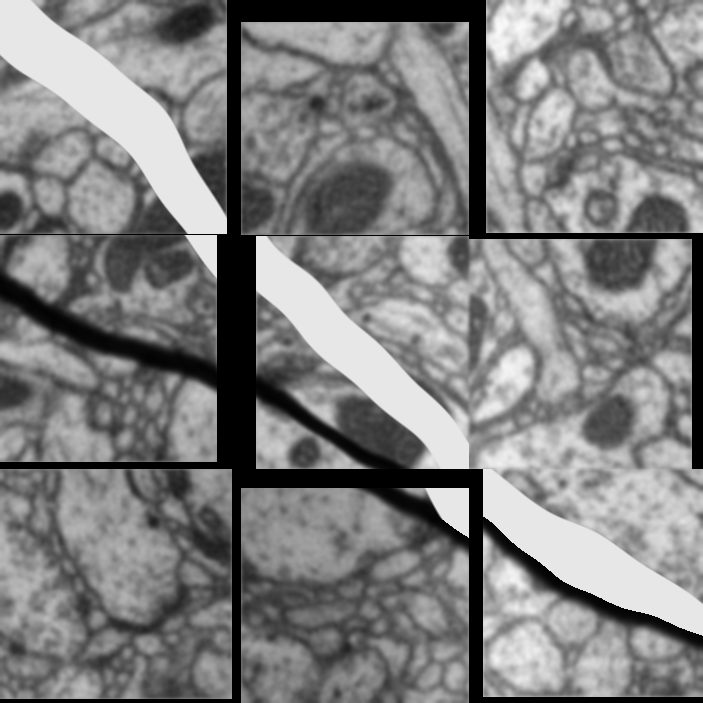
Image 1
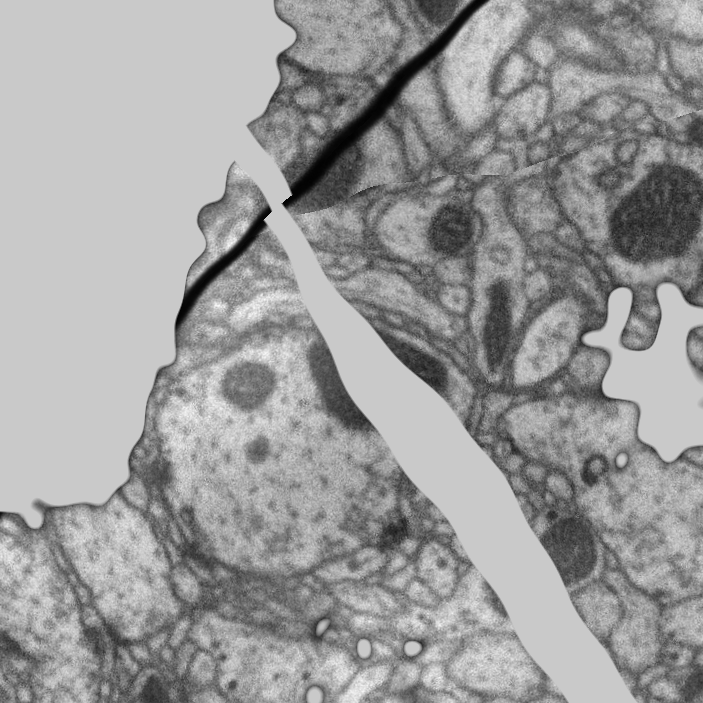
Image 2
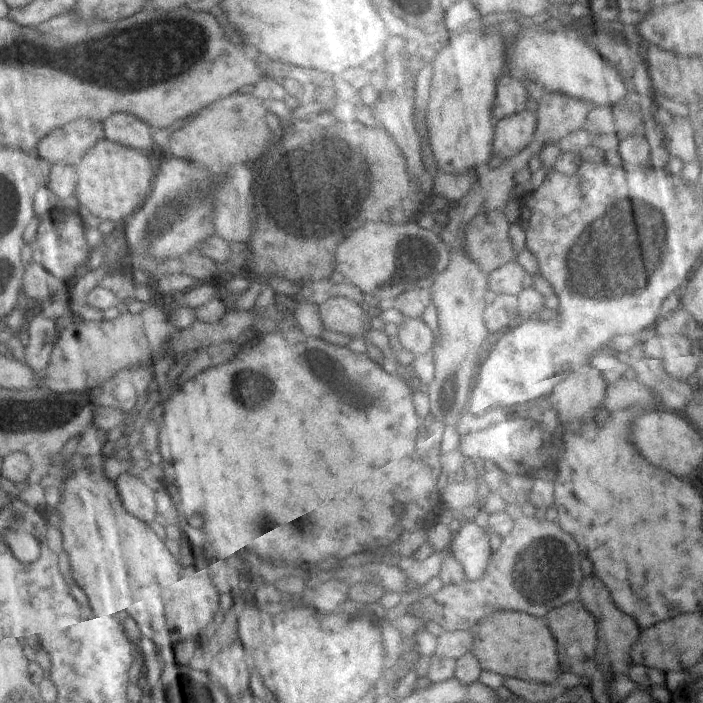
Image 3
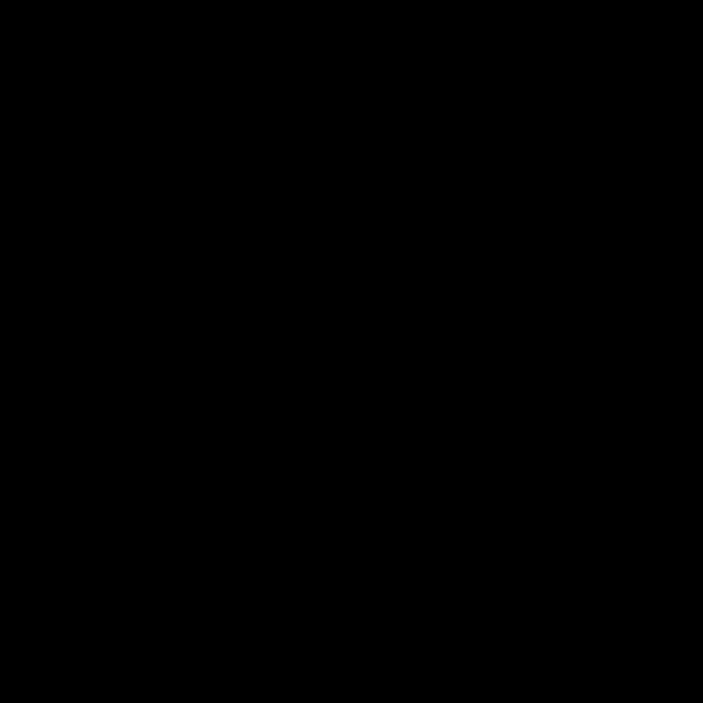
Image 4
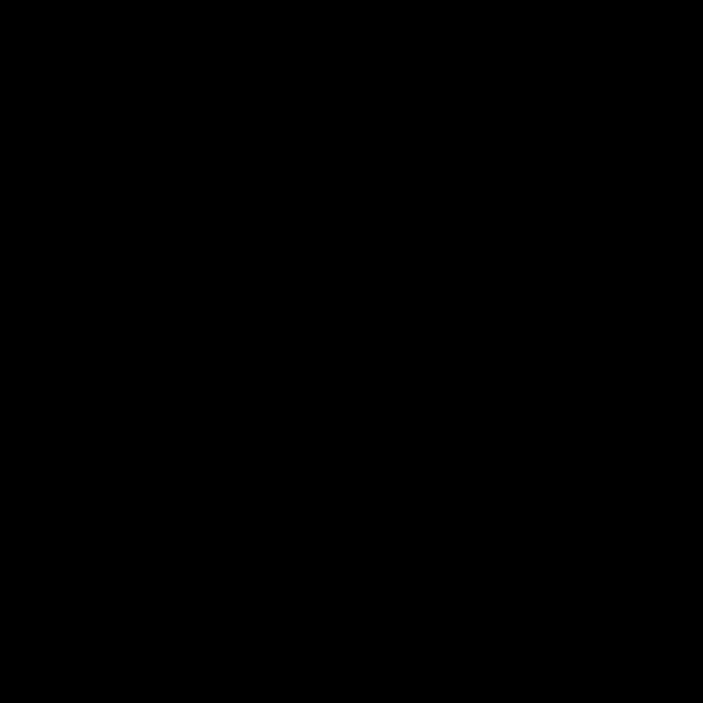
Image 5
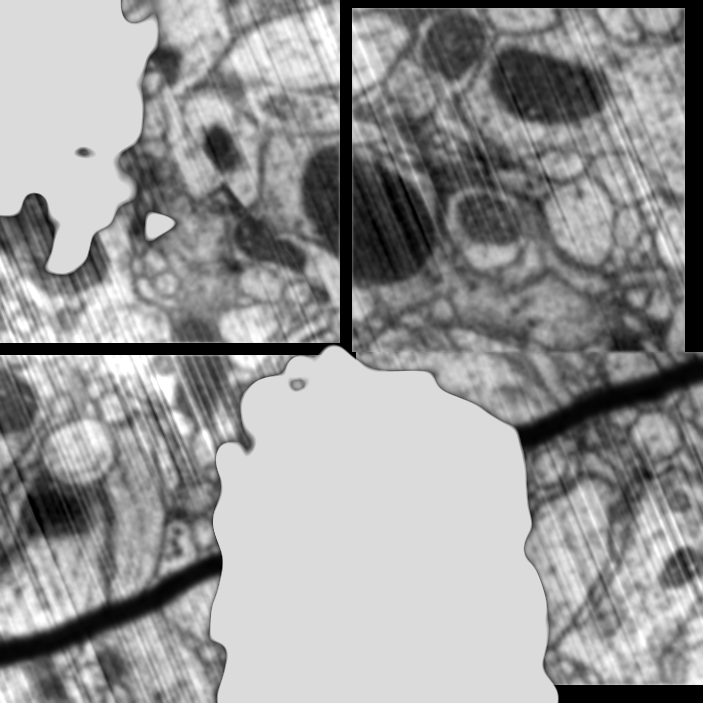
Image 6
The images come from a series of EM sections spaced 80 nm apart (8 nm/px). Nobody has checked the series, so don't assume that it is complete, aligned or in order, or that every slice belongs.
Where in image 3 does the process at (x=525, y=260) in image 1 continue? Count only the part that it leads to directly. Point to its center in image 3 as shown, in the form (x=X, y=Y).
(x=485, y=238)

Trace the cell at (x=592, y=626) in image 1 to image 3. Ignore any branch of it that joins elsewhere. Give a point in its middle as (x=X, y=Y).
(x=574, y=628)

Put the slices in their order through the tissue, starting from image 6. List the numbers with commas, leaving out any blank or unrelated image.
6, 3, 2, 1

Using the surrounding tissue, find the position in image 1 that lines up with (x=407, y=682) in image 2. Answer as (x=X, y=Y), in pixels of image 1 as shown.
(x=430, y=687)

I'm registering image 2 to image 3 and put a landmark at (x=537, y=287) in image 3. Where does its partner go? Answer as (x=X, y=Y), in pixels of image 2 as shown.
(x=575, y=253)

